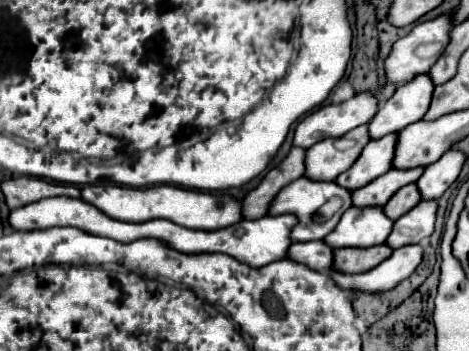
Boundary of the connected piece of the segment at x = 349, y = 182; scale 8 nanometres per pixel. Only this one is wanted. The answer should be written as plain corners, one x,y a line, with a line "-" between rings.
393,133
379,141
369,141
359,159
353,163
353,167
341,173
341,177
337,177
335,183
347,191
355,191
365,187
365,183
371,183
379,175
387,173
391,169
395,139
397,135

